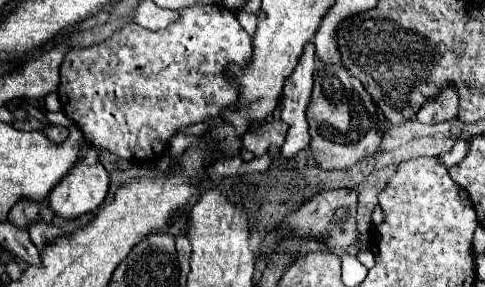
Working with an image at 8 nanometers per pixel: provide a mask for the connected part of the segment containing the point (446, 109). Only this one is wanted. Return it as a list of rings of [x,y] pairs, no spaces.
[[[449,83],[445,87],[445,91],[439,91],[435,99],[427,101],[421,111],[417,113],[417,121],[421,123],[443,123],[447,119],[455,119],[459,111],[459,95],[457,95],[457,87],[453,83]]]

